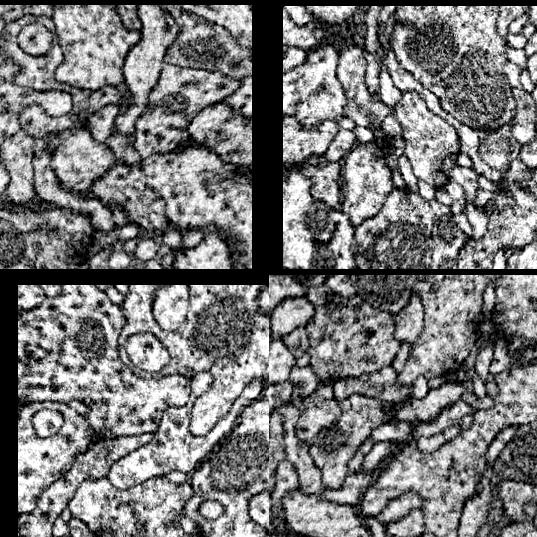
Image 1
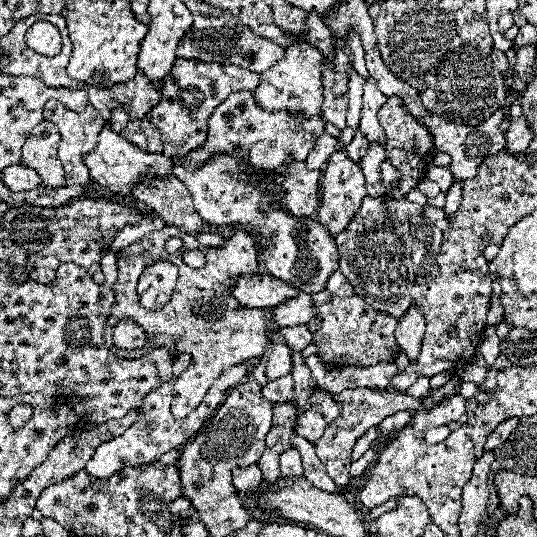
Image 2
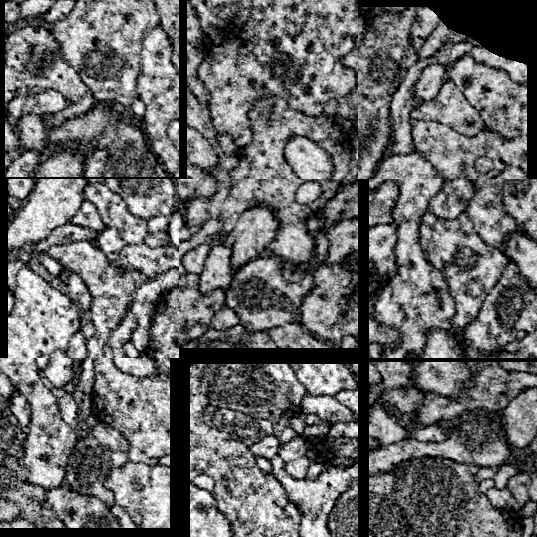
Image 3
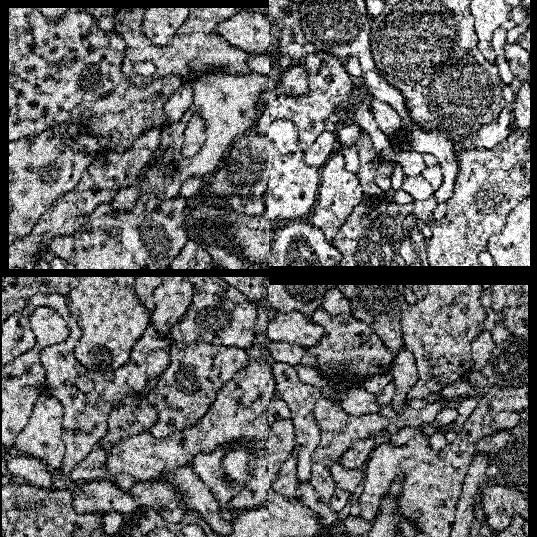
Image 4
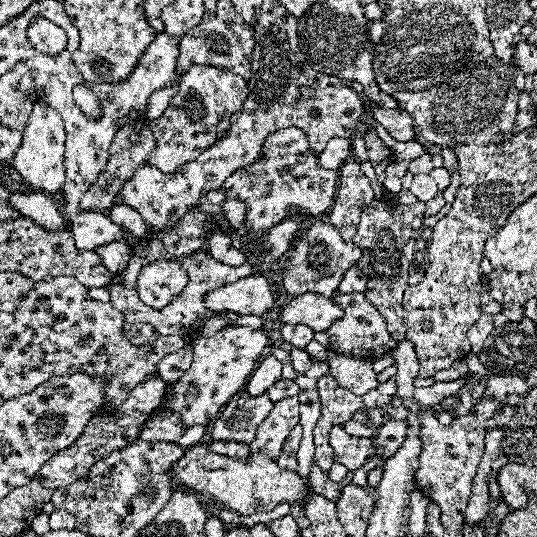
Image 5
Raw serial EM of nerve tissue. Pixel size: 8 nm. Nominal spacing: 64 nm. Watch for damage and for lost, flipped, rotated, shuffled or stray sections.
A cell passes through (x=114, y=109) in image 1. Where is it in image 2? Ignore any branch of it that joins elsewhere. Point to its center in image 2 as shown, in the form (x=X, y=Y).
(x=119, y=119)

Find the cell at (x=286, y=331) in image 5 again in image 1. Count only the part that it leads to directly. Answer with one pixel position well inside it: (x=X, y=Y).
(x=299, y=342)

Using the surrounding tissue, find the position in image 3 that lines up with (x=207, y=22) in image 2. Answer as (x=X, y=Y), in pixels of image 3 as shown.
(x=530, y=306)

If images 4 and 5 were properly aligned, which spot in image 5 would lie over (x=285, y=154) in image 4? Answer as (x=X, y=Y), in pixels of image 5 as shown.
(x=299, y=160)

